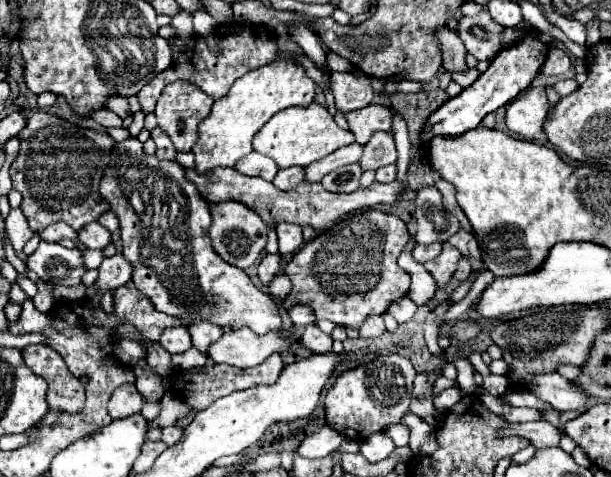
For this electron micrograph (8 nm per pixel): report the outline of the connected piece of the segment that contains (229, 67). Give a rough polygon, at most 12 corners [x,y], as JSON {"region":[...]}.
{"region":[[218,26],[218,52],[192,36],[138,94],[154,112],[164,86],[188,80],[218,100],[280,52],[268,26]]}

